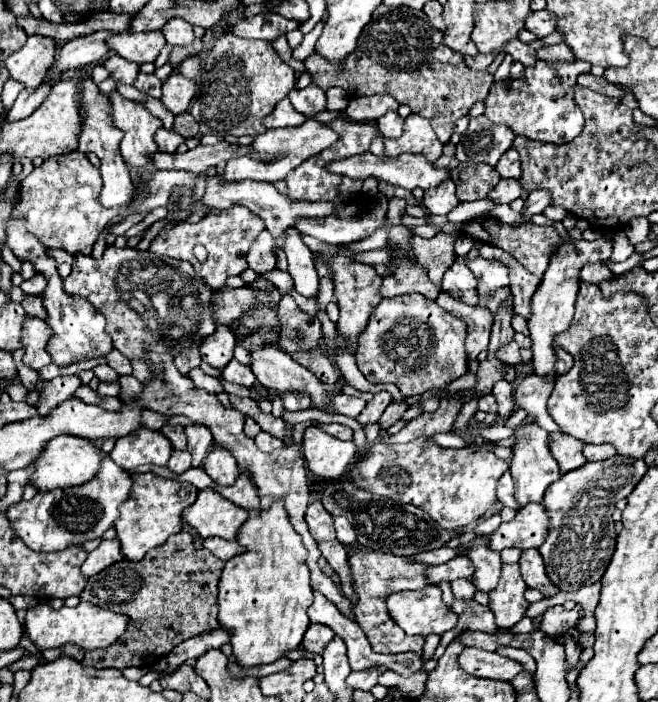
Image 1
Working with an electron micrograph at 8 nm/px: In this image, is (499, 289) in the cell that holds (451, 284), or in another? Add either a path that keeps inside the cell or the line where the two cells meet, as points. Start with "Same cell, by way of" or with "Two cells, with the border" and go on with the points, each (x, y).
Two cells, with the border (477, 305), (478, 294), (476, 294), (476, 288), (478, 283), (469, 262), (479, 257)

